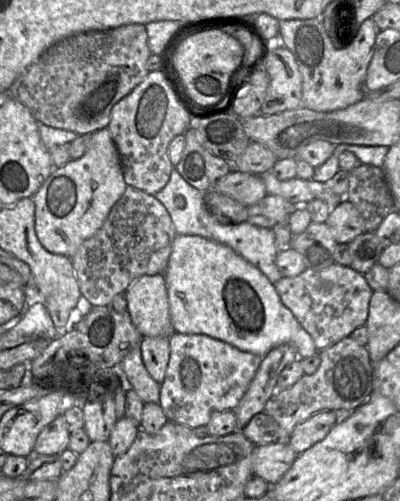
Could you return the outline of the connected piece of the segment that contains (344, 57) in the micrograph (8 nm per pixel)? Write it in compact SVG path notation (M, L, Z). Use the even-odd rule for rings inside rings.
M321 18L280 21L279 42L292 52L302 76L302 105L314 111L330 112L364 99L364 81L379 31L373 18L367 18L349 45L337 48Z

